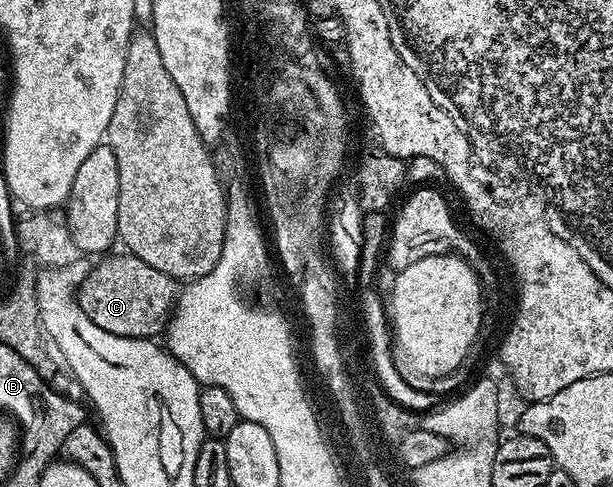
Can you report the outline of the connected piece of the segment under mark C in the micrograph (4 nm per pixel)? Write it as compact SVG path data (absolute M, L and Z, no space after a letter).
M130 254L111 255L104 255L100 259L104 260L84 275L77 295L81 309L97 326L101 326L101 330L109 330L109 334L142 340L158 337L158 332L160 335L166 329L175 310L180 285L169 274L153 270L149 262L141 262L141 258Z

